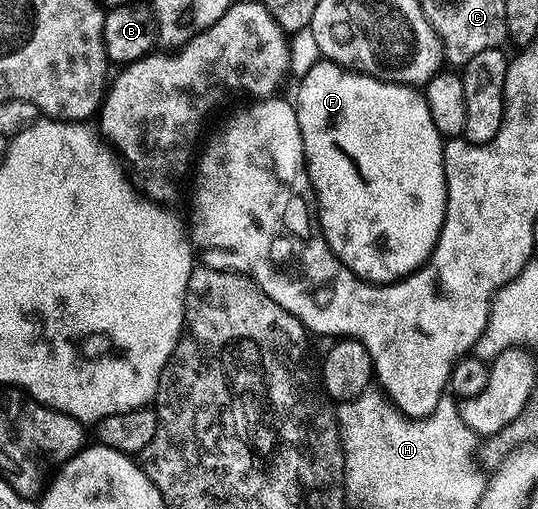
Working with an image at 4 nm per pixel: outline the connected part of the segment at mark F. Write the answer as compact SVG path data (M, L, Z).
M327 60L316 62L314 68L310 68L310 72L303 74L299 82L300 87L296 90L294 105L298 116L298 128L302 132L304 165L308 172L308 178L312 182L316 217L320 219L320 228L324 232L326 244L330 244L334 256L338 260L342 260L342 264L346 264L346 268L350 268L350 272L354 272L366 282L387 284L398 282L407 274L413 274L432 255L444 223L444 213L448 203L448 185L444 175L445 139L438 132L438 128L434 128L434 120L430 120L430 108L426 108L423 93L415 85L383 82L380 78L372 78L368 74L358 74L354 70L347 70L345 66L339 66L338 63Z

